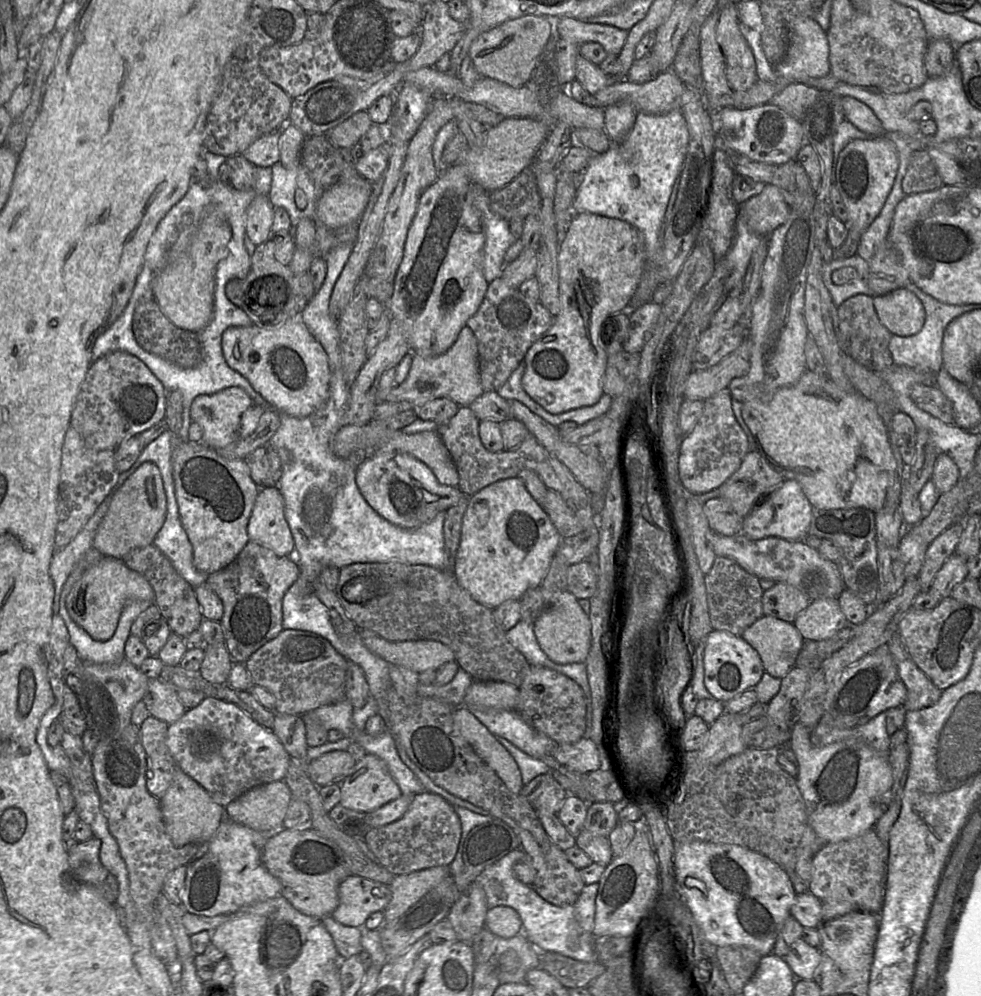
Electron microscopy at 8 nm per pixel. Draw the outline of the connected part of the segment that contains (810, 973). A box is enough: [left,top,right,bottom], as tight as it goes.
[782,938,821,980]

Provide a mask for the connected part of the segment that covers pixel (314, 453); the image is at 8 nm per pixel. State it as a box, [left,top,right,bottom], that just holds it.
[267,242,449,707]

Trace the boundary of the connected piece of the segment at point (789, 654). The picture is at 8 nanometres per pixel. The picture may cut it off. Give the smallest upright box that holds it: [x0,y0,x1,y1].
[741,615,805,679]

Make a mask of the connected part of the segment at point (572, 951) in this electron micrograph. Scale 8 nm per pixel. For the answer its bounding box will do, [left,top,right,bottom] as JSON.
[474,848,598,962]

